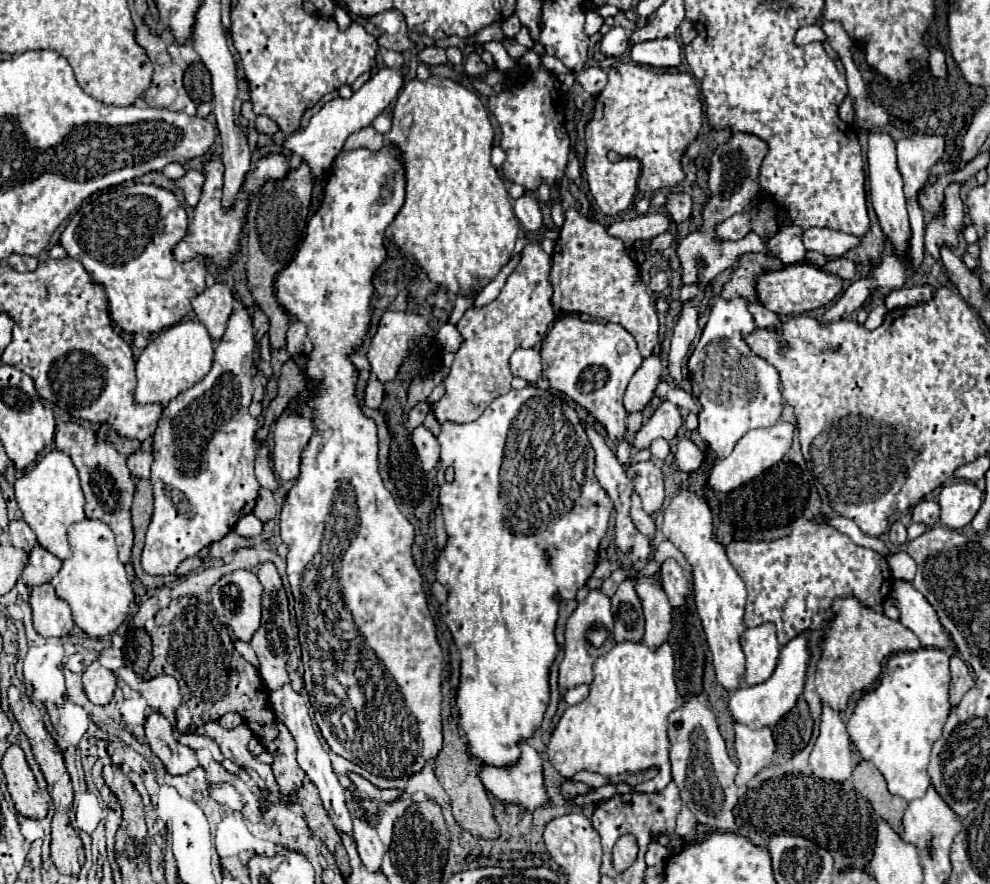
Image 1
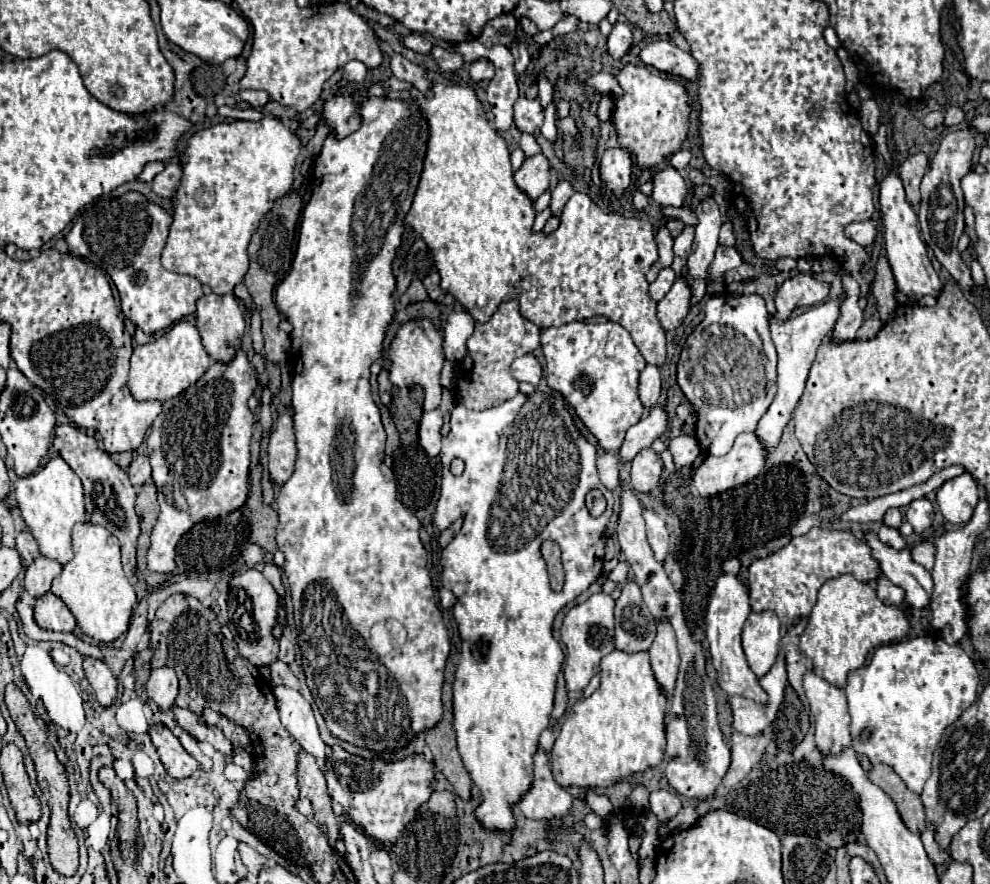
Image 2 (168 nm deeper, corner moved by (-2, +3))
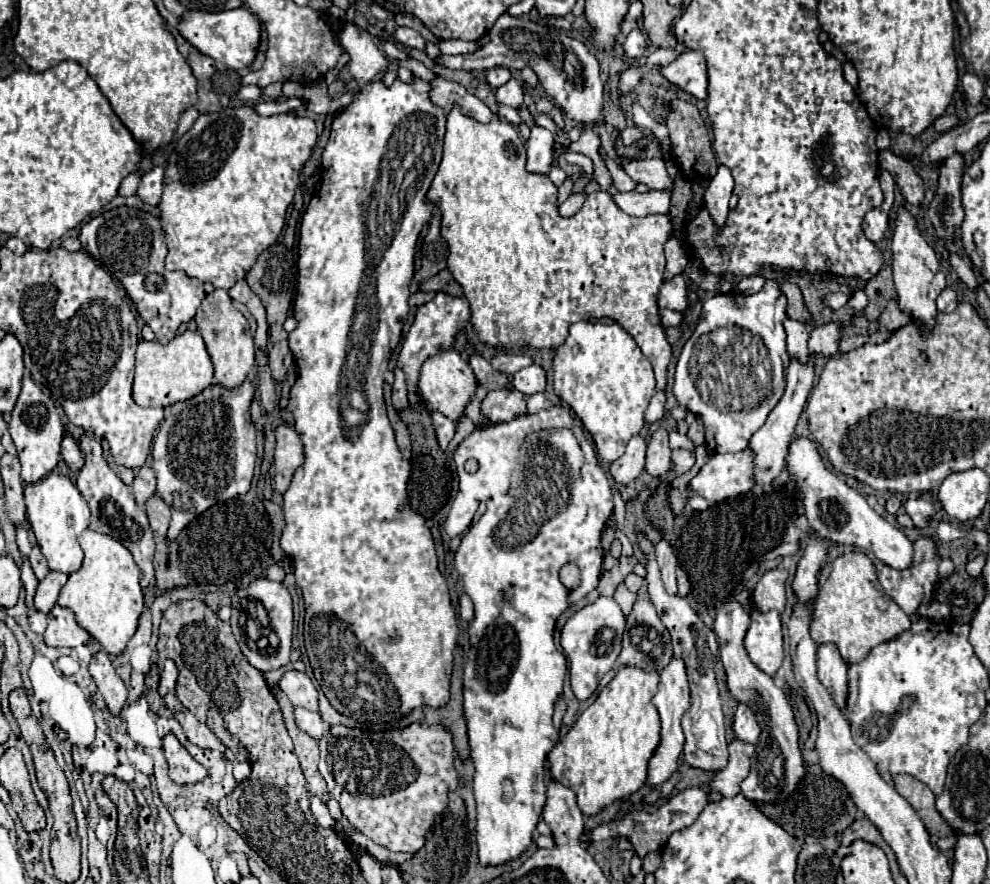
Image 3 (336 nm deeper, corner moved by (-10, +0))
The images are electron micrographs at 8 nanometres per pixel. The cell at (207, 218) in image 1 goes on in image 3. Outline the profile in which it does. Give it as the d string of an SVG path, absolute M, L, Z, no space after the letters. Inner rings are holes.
M231 106L197 118L193 128L177 142L165 170L165 188L159 204L169 246L165 268L183 270L187 276L225 290L243 280L261 250L277 240L285 224L287 206L293 202L301 168L309 160L315 142L315 122L293 114L261 118L251 106Z

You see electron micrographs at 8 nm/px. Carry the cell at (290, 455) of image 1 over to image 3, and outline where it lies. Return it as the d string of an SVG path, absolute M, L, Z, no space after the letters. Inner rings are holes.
M281 424L275 430L275 438L277 438L275 460L273 460L275 490L283 494L289 488L289 482L291 482L295 470L303 464L305 452L303 452L303 442L293 426Z

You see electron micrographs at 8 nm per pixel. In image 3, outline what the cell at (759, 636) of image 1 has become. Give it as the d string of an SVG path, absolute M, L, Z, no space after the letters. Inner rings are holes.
M751 608L751 626L745 636L745 648L751 662L769 676L775 676L783 662L783 630L777 610L767 614Z

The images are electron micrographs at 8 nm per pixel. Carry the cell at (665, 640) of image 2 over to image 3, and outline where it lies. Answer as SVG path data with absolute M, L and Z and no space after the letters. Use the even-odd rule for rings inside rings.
M673 656L671 662L661 670L661 680L659 680L659 690L653 696L653 706L659 710L661 716L661 744L655 750L653 758L649 760L649 784L663 784L669 780L669 776L677 770L677 762L681 756L681 746L685 742L683 730L681 730L681 718L685 710L689 708L689 684L687 684L687 674L685 674L685 664L681 658Z

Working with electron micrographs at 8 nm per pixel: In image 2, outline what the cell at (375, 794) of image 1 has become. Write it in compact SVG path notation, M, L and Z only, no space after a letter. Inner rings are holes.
M335 745L335 747L331 747L331 755L325 759L325 779L327 779L327 789L329 789L331 799L335 799L343 807L347 817L357 827L361 827L367 837L375 839L383 847L393 847L397 843L397 839L401 837L403 829L407 827L407 823L411 823L417 817L419 807L429 801L429 797L433 793L431 783L435 779L435 763L433 763L433 759L425 759L423 755L415 755L415 753L409 757L403 757L399 761L389 761L389 763L379 757L363 759L363 757L347 753L339 745Z

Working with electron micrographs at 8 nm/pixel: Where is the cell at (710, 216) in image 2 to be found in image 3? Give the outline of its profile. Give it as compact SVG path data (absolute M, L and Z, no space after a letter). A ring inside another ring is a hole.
M719 166L717 174L713 176L707 192L705 192L705 208L709 216L713 218L713 224L717 230L723 230L729 214L729 198L733 192L733 178L729 174L729 168Z

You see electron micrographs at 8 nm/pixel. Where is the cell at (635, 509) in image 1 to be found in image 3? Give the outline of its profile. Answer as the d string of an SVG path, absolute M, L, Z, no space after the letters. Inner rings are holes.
M661 538L661 540L657 542L655 550L657 550L657 552L655 552L655 554L657 554L657 564L659 564L659 568L661 568L661 578L663 578L663 582L665 582L665 588L677 592L677 582L675 582L677 558L675 558L675 554L673 554L671 544L669 544L665 538Z

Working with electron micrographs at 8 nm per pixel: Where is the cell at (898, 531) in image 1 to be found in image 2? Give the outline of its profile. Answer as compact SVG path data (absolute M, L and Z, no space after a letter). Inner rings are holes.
M887 509L887 513L885 513L885 517L883 517L883 523L885 525L889 525L889 527L895 527L895 529L899 529L899 525L903 523L903 517L901 517L901 511L899 509Z

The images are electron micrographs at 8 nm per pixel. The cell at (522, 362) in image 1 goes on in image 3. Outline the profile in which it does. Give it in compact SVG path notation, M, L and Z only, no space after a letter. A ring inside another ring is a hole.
M533 362L531 366L515 372L513 384L525 396L531 396L535 392L545 392L545 370L541 368L541 364Z

